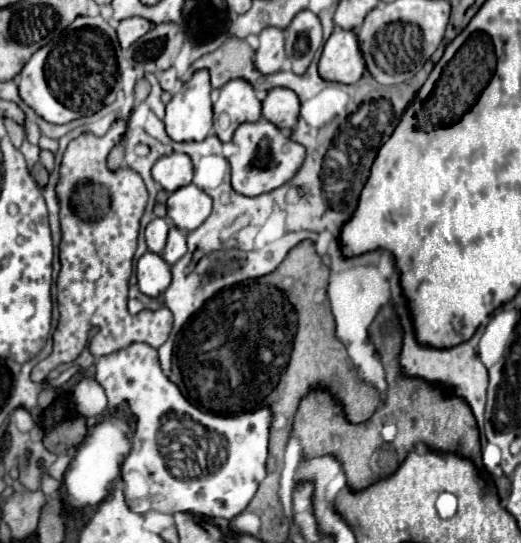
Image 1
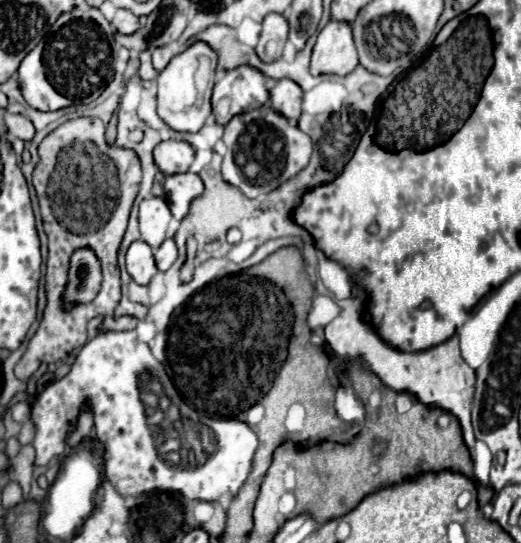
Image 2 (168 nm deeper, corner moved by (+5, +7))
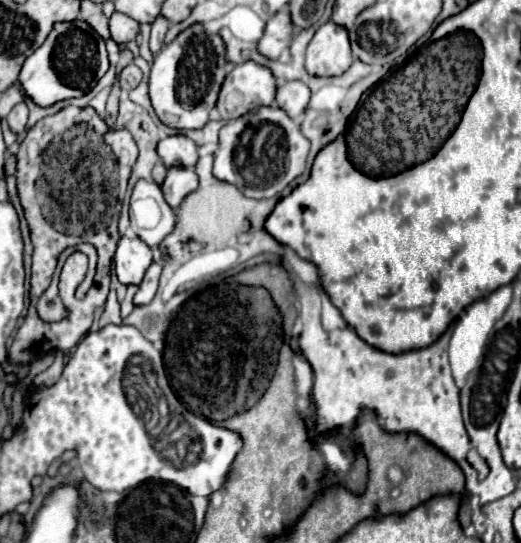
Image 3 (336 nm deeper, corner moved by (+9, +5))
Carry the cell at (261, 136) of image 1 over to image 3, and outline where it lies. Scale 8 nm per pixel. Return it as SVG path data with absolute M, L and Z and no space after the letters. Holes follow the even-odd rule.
M260 107L240 119L228 121L220 129L220 149L214 159L214 175L220 181L236 185L246 197L274 197L304 173L308 149L310 141L280 107Z

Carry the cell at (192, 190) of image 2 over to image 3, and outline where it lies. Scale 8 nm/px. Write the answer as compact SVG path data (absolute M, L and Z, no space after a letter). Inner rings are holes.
M170 167L164 183L160 185L170 207L178 207L182 199L198 187L198 179L192 167Z

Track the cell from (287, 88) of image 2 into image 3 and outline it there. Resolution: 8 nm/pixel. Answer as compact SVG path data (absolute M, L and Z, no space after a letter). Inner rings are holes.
M288 81L280 85L276 93L276 105L284 109L292 119L300 117L306 111L308 99L310 99L310 89L302 81Z

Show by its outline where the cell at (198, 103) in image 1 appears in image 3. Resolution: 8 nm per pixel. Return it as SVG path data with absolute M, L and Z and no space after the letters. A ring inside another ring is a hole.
M194 23L188 29L180 31L178 37L154 57L150 69L150 101L158 119L174 129L204 127L208 123L210 111L216 107L216 99L226 73L226 47L220 35L204 33L200 23ZM178 97L202 97L202 103L184 107Z

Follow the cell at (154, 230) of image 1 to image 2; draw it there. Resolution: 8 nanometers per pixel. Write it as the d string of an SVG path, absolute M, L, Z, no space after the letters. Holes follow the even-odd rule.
M146 197L140 203L140 233L142 241L150 247L158 247L166 239L168 223L172 219L168 201L164 197Z

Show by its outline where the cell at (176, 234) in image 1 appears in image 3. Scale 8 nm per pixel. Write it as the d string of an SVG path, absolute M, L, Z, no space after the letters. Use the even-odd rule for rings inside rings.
M154 261L150 265L150 269L146 271L144 281L138 287L138 293L134 295L134 305L148 305L154 295L156 295L156 287L158 287L158 279L160 279L160 271L162 271L162 261Z

